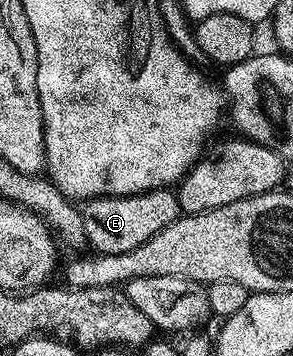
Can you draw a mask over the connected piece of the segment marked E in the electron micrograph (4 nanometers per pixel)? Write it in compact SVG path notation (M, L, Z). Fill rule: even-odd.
M173 189L149 190L143 194L91 198L81 207L87 243L99 254L128 253L156 232L168 228L180 216L178 195Z

